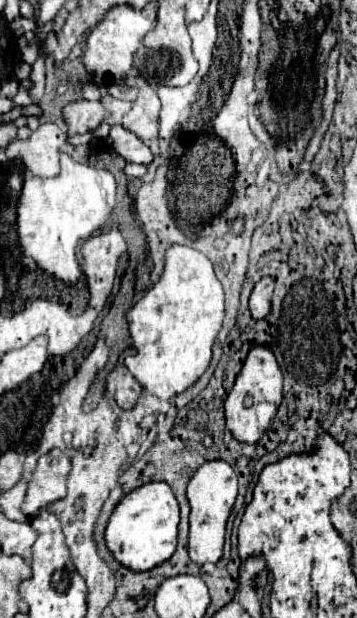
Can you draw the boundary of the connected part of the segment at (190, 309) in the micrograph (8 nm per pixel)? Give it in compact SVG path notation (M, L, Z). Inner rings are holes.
M170 245L164 259L164 271L156 285L152 285L126 315L128 329L132 327L132 341L136 347L136 355L126 357L126 367L142 385L142 389L160 399L170 399L172 395L186 391L208 369L212 359L212 343L224 319L224 293L220 281L214 275L212 261L204 253L186 245Z

